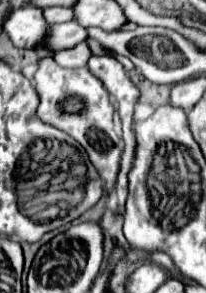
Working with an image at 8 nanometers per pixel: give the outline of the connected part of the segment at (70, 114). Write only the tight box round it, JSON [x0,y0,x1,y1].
[35,56,123,194]

